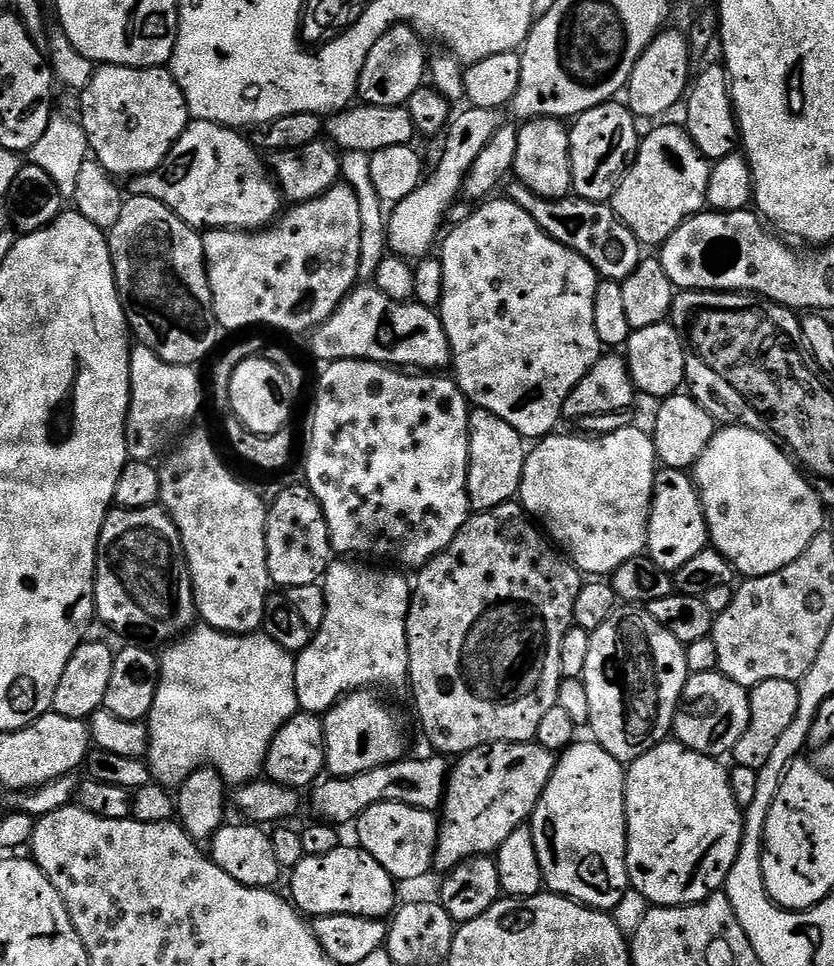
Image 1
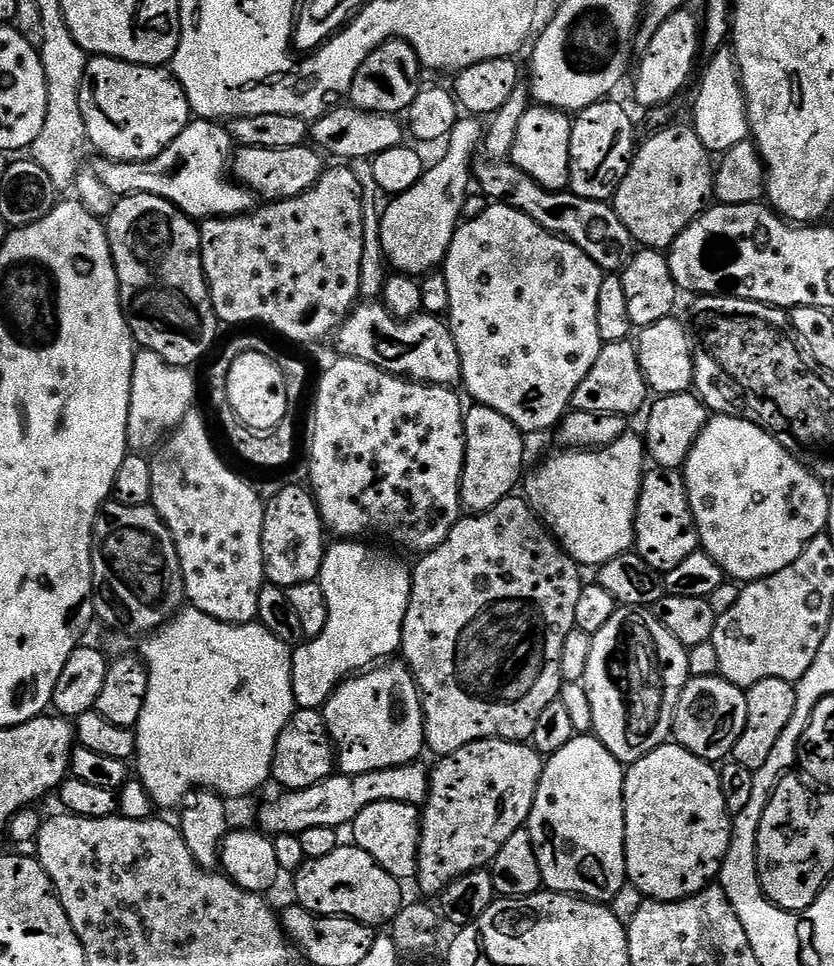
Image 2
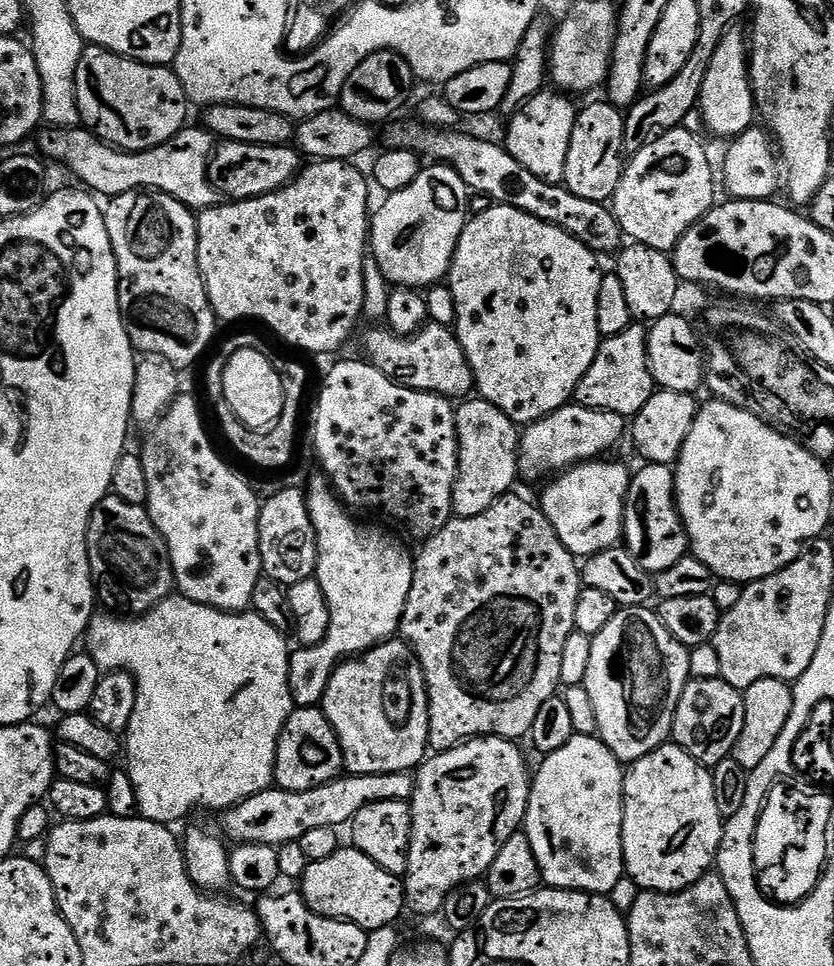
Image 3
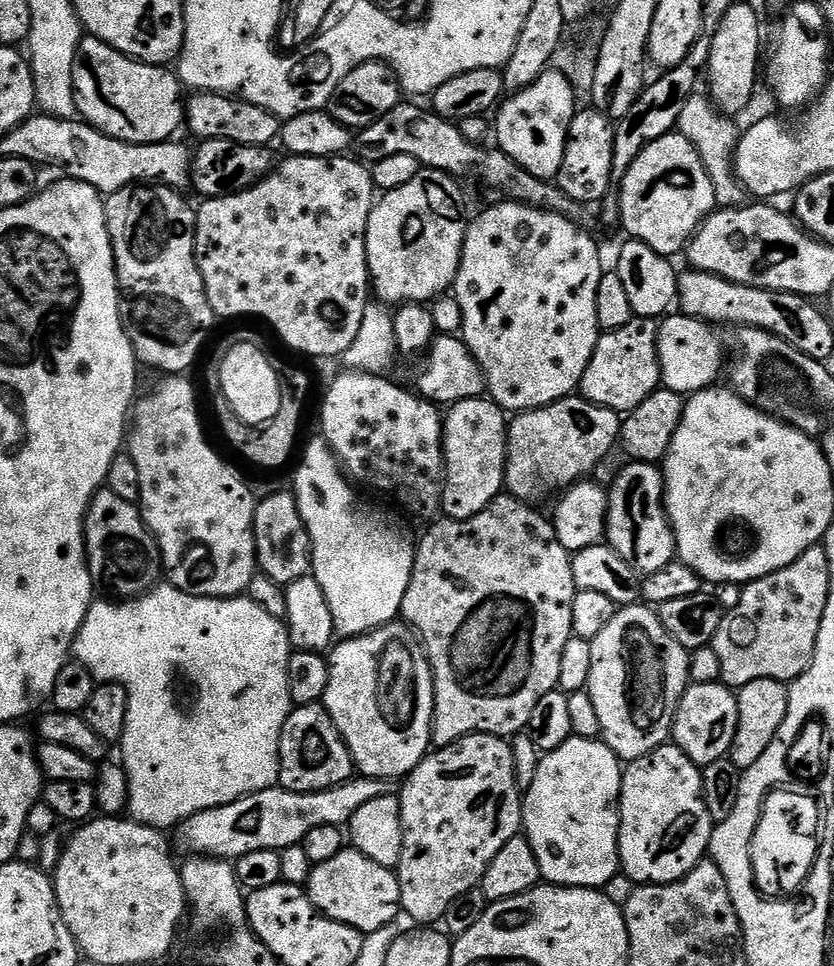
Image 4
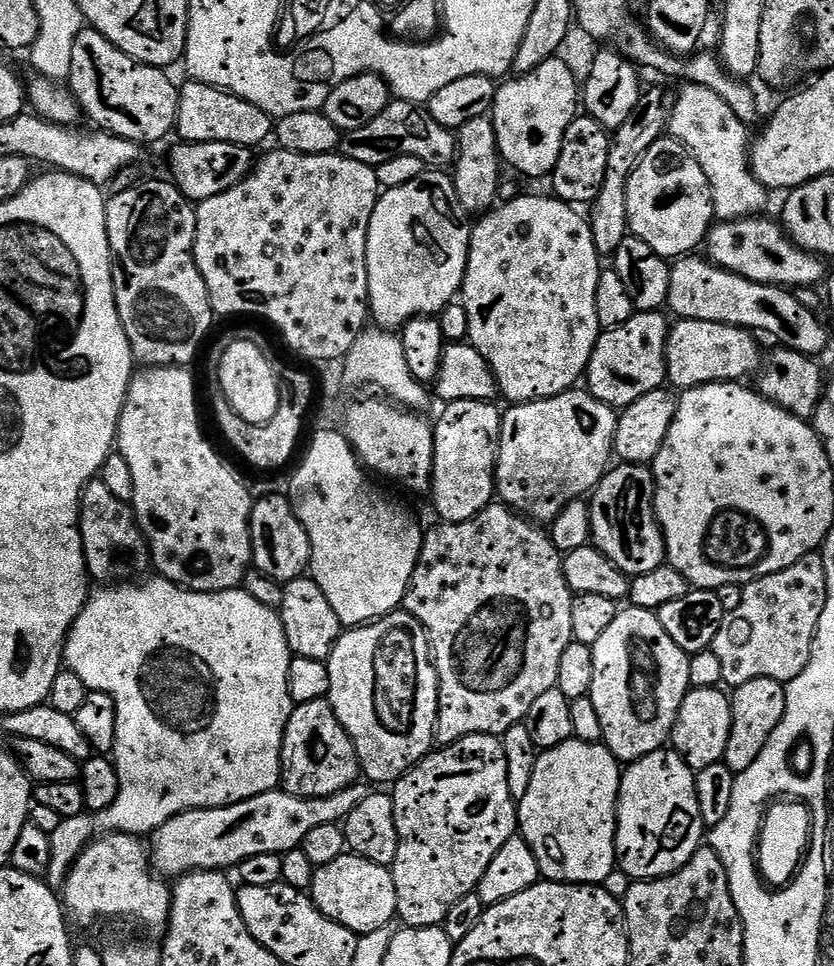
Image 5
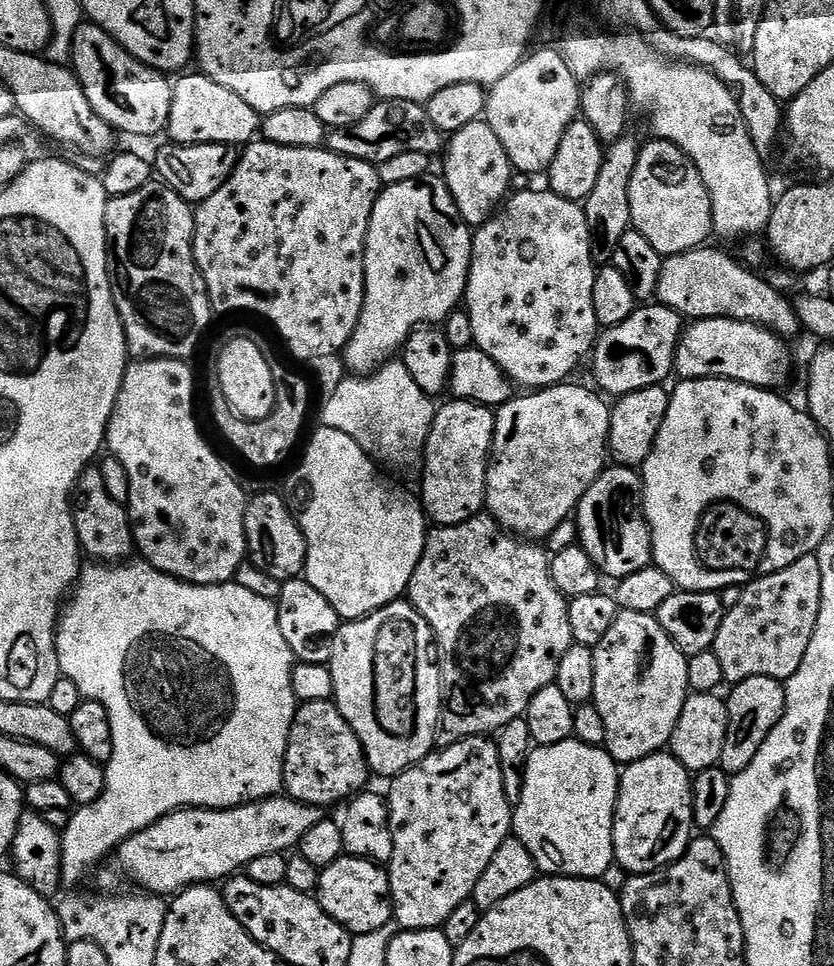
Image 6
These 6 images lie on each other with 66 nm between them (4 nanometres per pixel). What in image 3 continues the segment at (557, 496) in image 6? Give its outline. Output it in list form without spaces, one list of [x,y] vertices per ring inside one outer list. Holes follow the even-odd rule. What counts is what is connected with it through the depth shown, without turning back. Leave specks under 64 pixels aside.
[[[575,402],[554,410],[546,418],[527,425],[520,438],[519,475],[528,480],[540,480],[543,476],[551,477],[577,464],[595,461],[607,448],[612,448],[626,432],[625,417],[613,412],[603,412],[587,408]]]

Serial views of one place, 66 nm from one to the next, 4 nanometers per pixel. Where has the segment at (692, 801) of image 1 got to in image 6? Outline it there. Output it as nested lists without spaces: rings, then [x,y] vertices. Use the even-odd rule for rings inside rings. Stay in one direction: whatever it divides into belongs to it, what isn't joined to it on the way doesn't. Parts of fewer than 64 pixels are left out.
[[[671,751],[655,752],[621,771],[612,837],[615,863],[630,874],[659,873],[682,858],[694,839],[692,776]]]

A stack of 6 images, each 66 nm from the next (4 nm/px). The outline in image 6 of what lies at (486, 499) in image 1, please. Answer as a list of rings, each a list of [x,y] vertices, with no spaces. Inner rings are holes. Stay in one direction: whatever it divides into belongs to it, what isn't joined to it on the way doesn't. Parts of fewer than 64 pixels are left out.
[[[449,399],[449,404],[440,404],[428,435],[428,441],[422,453],[424,477],[420,480],[418,499],[424,506],[424,515],[433,525],[454,526],[470,518],[481,515],[486,505],[486,478],[488,477],[488,460],[492,456],[492,443],[496,429],[495,411],[472,400]]]

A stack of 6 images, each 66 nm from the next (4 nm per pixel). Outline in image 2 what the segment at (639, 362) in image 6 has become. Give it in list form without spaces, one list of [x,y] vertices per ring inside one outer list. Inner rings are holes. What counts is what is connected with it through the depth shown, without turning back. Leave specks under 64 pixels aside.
[[[627,339],[601,347],[598,362],[594,362],[594,366],[590,366],[590,374],[582,378],[582,386],[574,390],[572,408],[577,412],[601,412],[632,418],[635,412],[645,411],[649,400],[650,389],[638,362],[636,345]]]

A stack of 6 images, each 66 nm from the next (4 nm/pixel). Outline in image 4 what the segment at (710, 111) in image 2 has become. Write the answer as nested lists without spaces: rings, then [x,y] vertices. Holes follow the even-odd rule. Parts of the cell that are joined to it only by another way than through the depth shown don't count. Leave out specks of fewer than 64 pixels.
[[[738,2],[726,10],[725,17],[717,26],[715,32],[710,36],[710,58],[706,69],[706,80],[708,76],[708,88],[710,99],[723,115],[736,118],[739,112],[744,112],[752,104],[752,95],[756,92],[756,76],[762,72],[762,52],[760,56],[760,16],[744,2]]]

